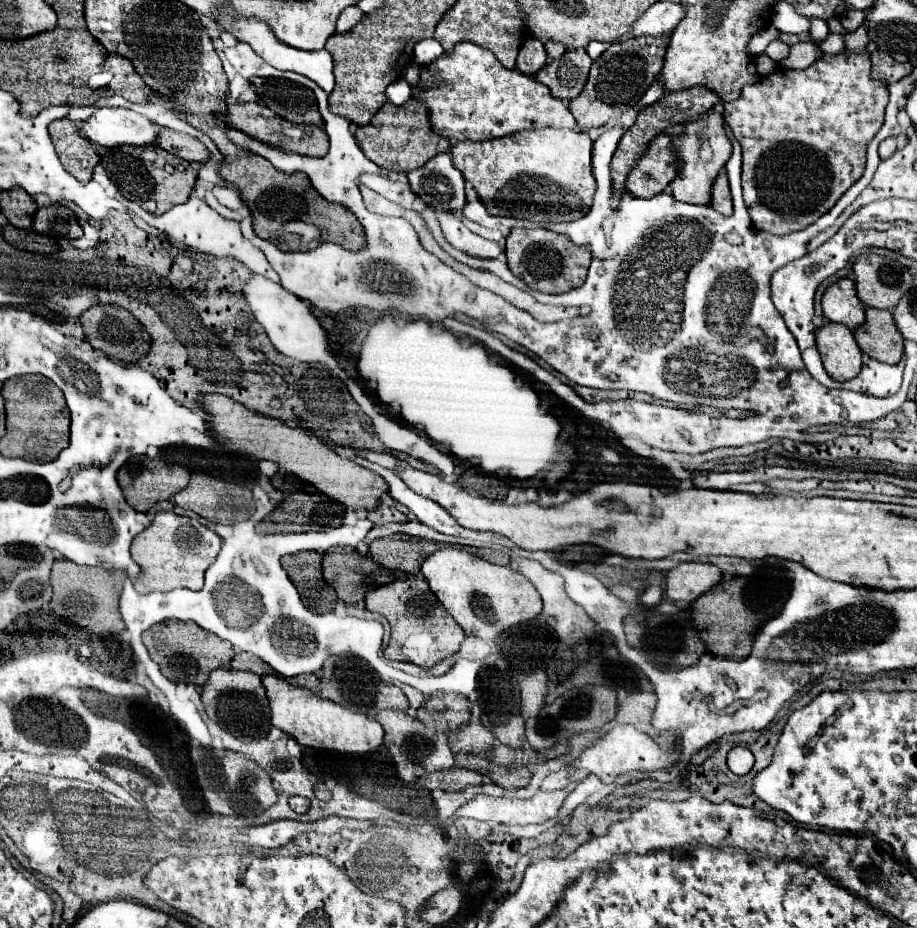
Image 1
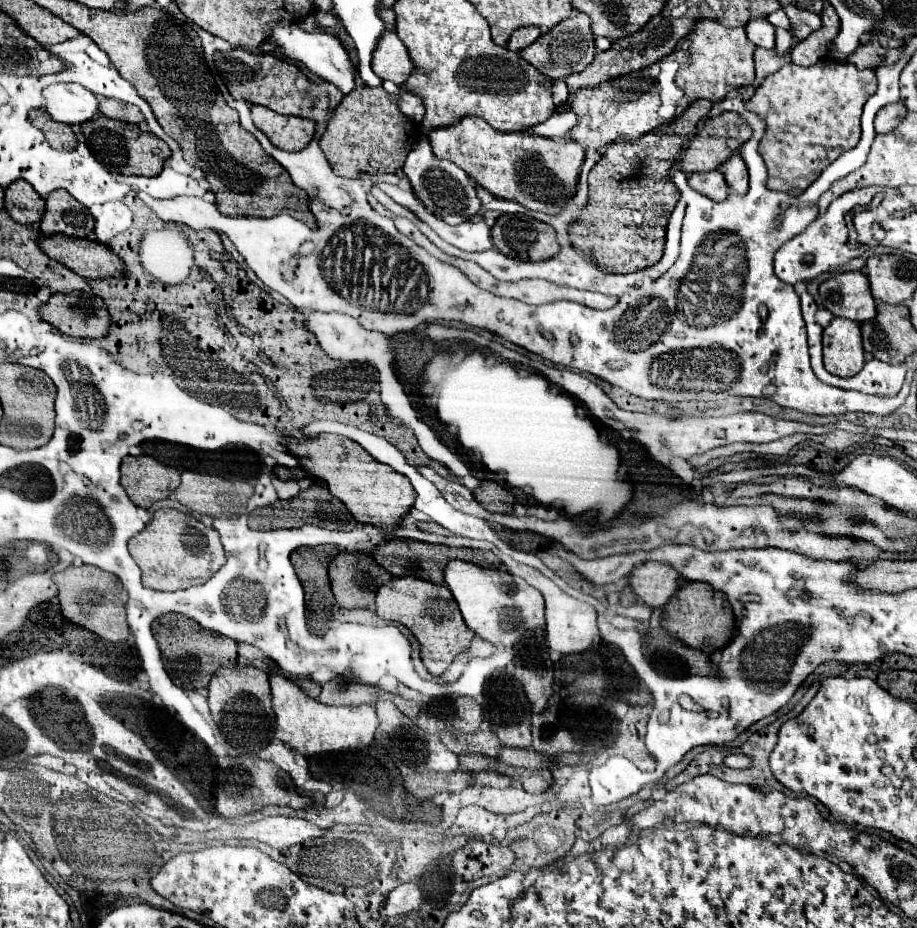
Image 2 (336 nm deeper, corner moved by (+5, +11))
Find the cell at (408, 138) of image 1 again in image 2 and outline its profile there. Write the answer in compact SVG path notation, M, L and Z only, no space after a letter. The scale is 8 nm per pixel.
M362 85L348 93L334 109L334 119L330 119L320 147L336 175L358 177L360 173L396 173L418 139L420 127L400 111L396 95L386 93L382 87L372 89Z

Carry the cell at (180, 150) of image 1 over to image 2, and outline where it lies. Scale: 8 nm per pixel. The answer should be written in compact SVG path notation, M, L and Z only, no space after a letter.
M102 99L100 101L100 111L102 111L102 115L106 115L110 119L124 121L124 123L134 123L134 125L144 123L144 115L140 113L138 107L116 101L116 99Z

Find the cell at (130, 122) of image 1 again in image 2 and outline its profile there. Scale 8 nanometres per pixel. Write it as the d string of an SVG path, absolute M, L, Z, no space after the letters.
M76 83L50 85L44 89L44 99L50 117L64 125L84 123L100 113L98 97Z

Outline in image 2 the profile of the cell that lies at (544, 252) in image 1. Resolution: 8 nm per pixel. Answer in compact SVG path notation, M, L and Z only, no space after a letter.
M502 215L492 227L494 247L518 261L546 261L558 255L556 233L550 225L530 215Z

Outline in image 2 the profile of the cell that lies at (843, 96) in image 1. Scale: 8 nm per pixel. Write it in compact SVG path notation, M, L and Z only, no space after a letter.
M826 57L824 61L818 61L818 63L812 65L812 67L798 67L798 65L790 63L790 65L784 65L782 69L778 69L776 73L768 75L768 77L764 79L764 83L756 89L754 97L746 101L746 109L752 111L752 113L756 113L758 117L762 117L762 119L766 121L766 131L764 131L764 137L762 137L762 141L760 141L760 145L758 145L760 155L762 155L766 167L768 167L768 183L766 183L766 187L772 189L772 191L790 193L790 195L794 195L794 197L800 195L800 193L804 193L804 191L808 189L808 185L812 185L812 183L818 179L818 175L838 157L838 153L844 153L844 151L852 149L852 147L860 141L860 115L862 115L862 107L864 107L864 103L868 101L868 97L874 95L874 89L876 89L876 75L874 75L872 69L858 71L852 63L838 61L838 59L834 59L834 57Z

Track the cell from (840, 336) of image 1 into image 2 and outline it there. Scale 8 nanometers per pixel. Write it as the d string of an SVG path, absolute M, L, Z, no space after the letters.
M834 317L828 327L824 327L824 367L828 373L838 375L838 377L852 377L856 375L864 365L864 349L862 349L862 339L860 339L860 325Z

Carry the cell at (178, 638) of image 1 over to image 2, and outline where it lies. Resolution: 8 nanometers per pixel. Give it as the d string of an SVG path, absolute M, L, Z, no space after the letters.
M162 615L158 621L154 621L154 637L158 641L158 647L162 651L164 667L170 675L170 679L182 687L182 689L200 689L208 687L208 681L212 673L218 667L234 667L236 665L236 641L202 629L196 621L184 617L184 615Z

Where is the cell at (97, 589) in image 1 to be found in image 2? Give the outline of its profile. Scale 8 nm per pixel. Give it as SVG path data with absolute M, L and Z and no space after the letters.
M70 565L64 571L54 575L54 583L58 585L62 615L68 621L82 625L84 629L108 641L124 641L130 635L128 623L126 623L126 611L124 611L128 593L124 591L116 575L102 571L100 567L94 567L94 565Z

